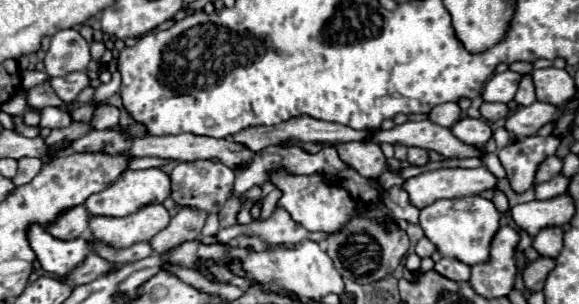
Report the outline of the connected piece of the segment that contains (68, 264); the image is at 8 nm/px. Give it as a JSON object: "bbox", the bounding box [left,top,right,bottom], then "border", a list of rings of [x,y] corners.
{"bbox":[28,224,90,280],"border":[[[38,224],[30,226],[28,238],[42,268],[58,280],[66,278],[90,254],[90,242],[84,236],[68,242],[56,240]]]}

